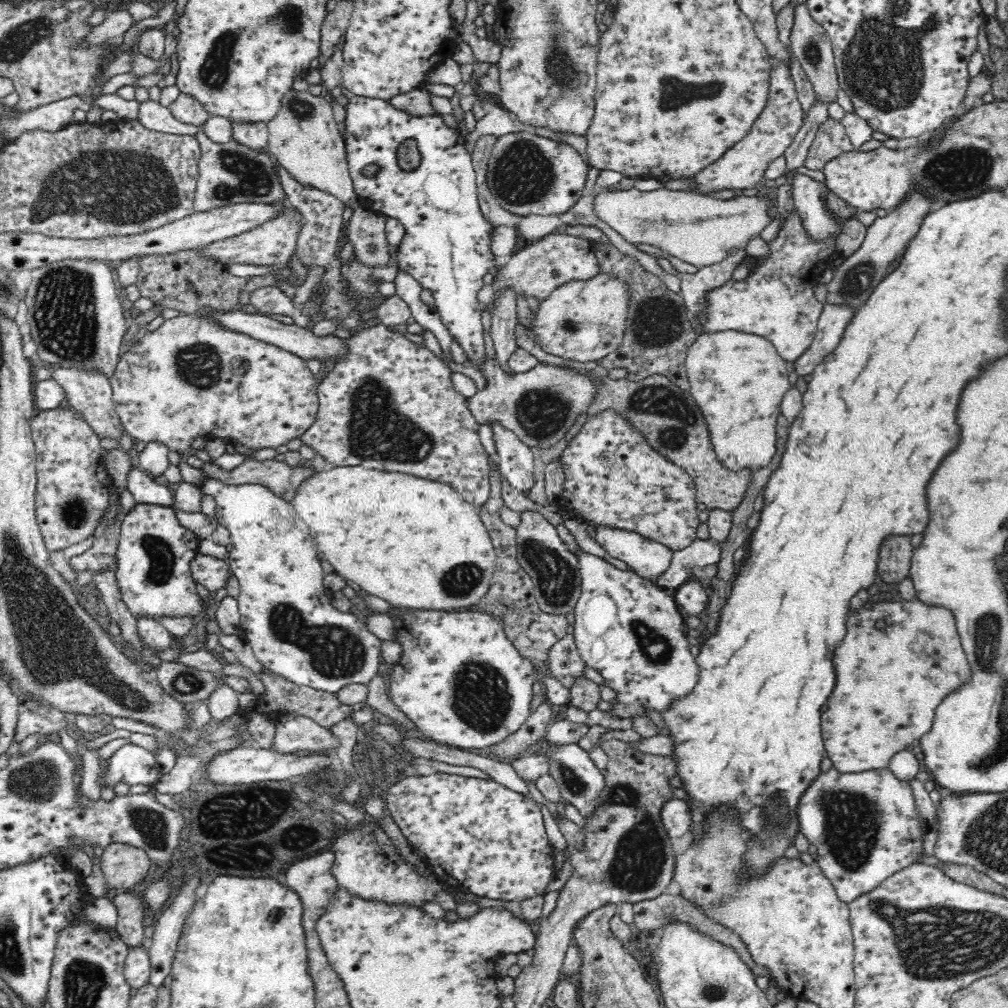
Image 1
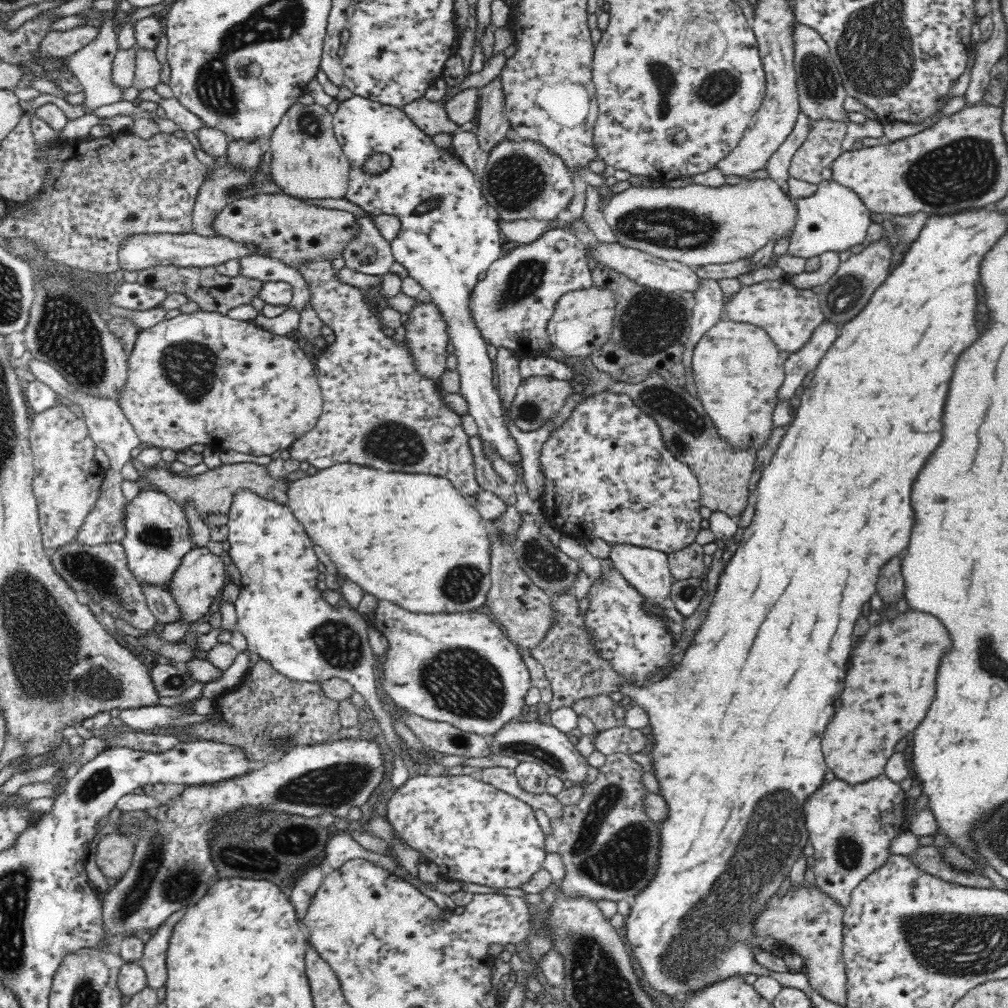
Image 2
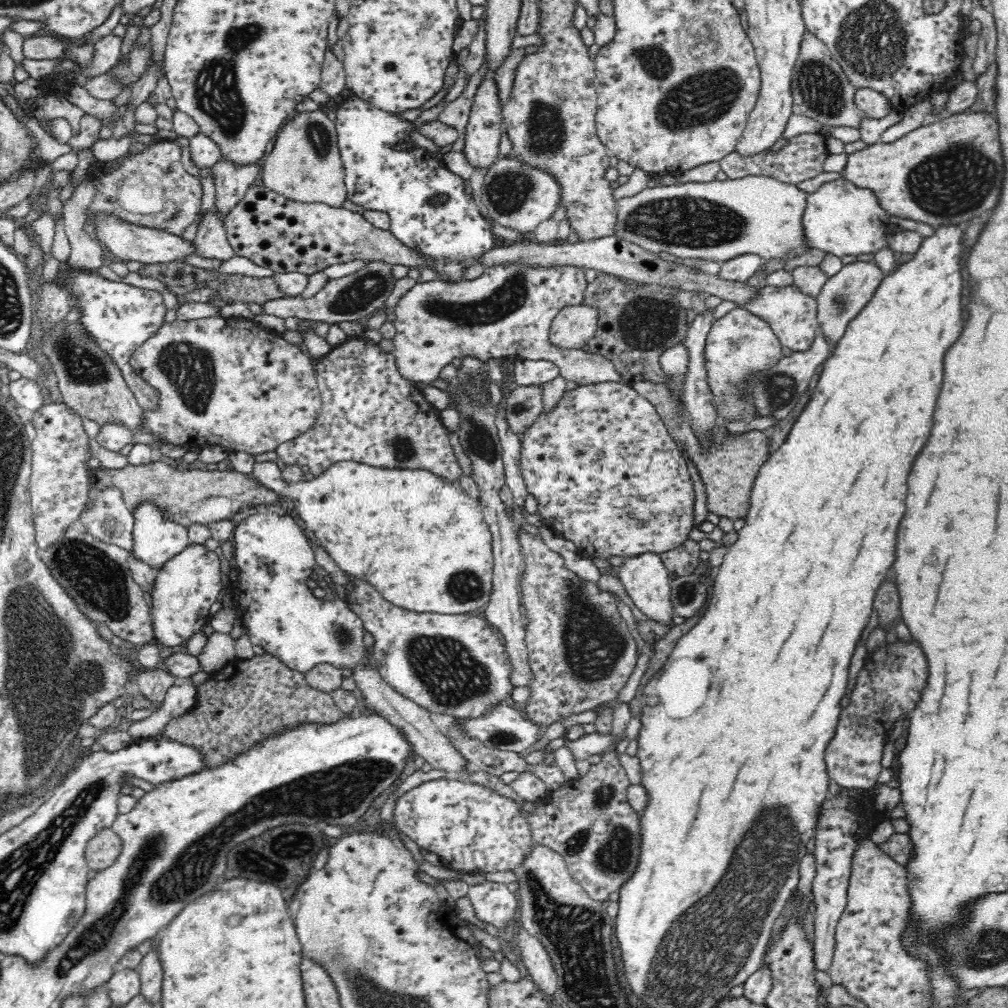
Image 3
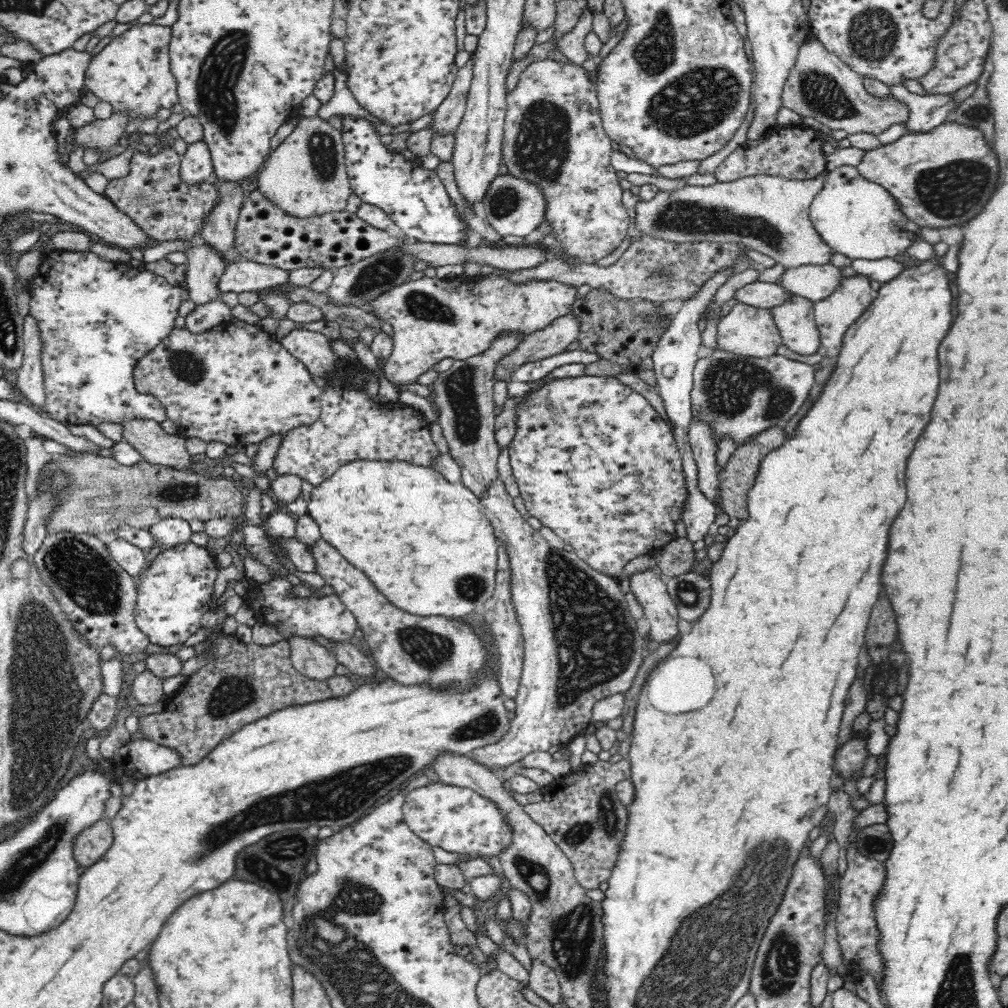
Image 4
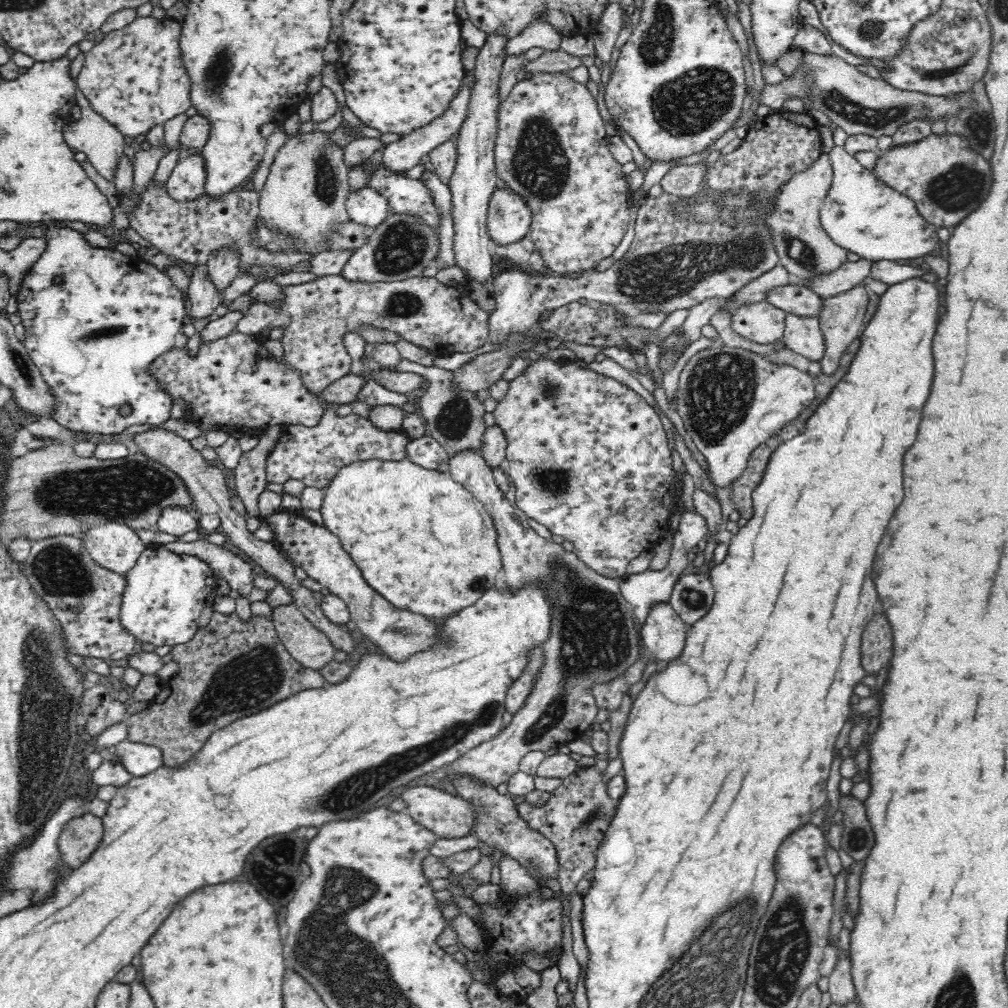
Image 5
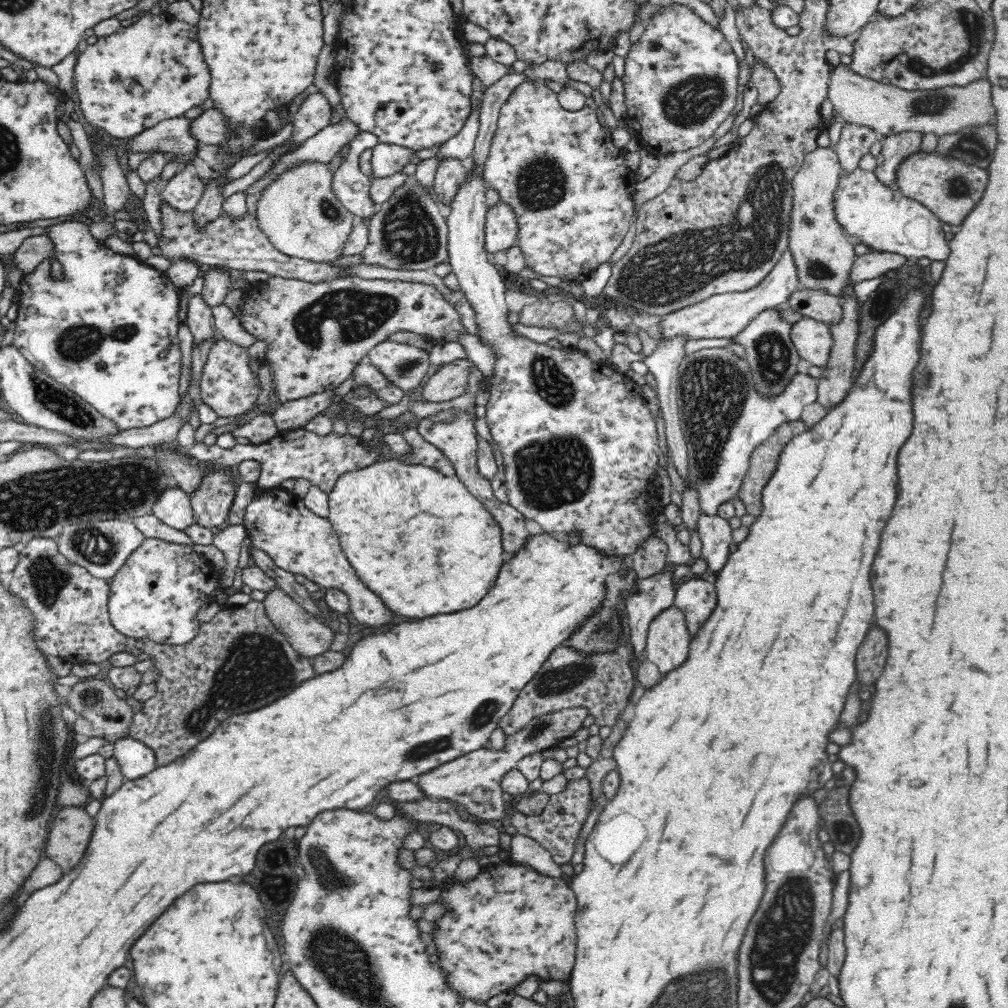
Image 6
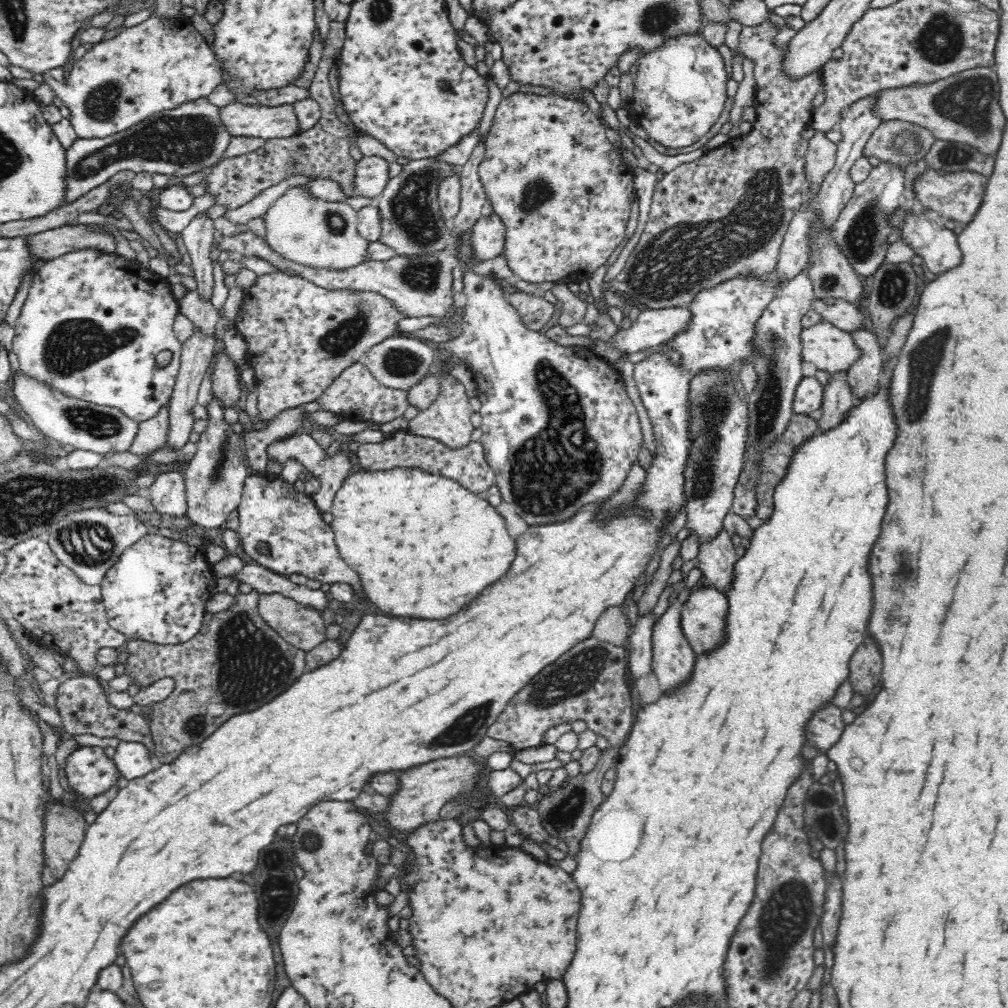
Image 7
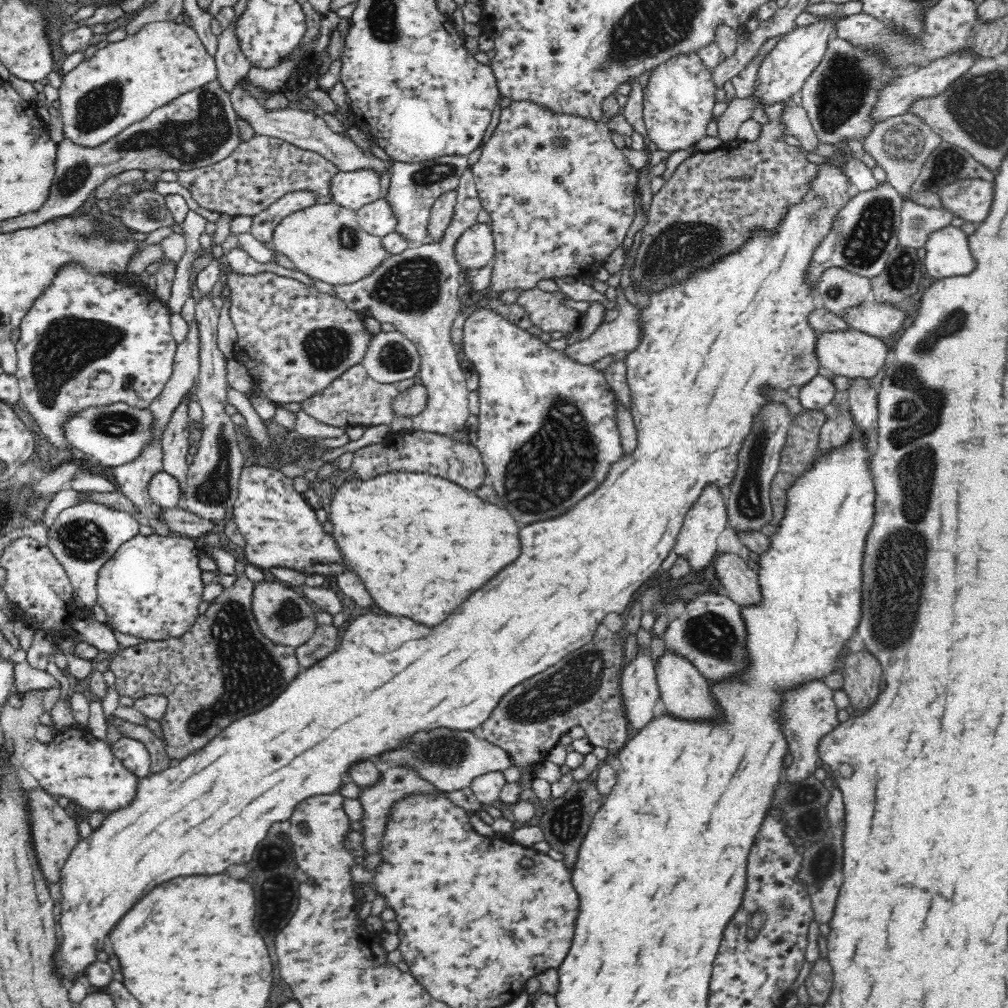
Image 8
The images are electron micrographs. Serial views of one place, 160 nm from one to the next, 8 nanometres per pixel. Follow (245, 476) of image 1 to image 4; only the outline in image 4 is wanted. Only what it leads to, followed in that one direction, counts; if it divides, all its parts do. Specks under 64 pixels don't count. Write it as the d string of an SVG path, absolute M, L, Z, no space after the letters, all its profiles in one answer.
M97 455L58 456L58 460L45 464L36 480L36 490L41 478L50 470L66 470L74 477L72 488L65 494L65 501L50 521L50 534L56 531L70 531L76 534L112 532L121 524L148 530L149 526L166 518L182 520L208 520L233 518L245 511L242 486L225 476L202 476L202 472L176 469L146 460L134 466L119 464L113 457Z

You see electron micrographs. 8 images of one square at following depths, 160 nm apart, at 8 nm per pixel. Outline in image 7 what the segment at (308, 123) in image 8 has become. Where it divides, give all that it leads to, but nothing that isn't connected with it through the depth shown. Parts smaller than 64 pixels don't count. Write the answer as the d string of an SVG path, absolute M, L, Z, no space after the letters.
M230 102L220 107L223 129L232 136L285 139L297 134L297 120L293 103L278 107L256 106Z

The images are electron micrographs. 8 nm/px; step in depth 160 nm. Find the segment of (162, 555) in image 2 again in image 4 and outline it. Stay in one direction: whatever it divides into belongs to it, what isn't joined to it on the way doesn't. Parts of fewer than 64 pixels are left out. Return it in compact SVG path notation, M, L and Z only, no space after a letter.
M166 518L159 520L147 530L153 538L153 544L160 550L170 550L191 540L193 530L189 521L181 518Z

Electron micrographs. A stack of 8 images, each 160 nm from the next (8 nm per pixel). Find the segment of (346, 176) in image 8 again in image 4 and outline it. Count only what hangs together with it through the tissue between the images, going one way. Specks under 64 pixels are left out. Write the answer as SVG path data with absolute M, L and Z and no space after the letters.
M471 53L470 60L457 70L448 96L434 112L434 118L430 123L434 135L452 133L458 128L464 116L467 96L472 86L474 60L476 60L476 55Z

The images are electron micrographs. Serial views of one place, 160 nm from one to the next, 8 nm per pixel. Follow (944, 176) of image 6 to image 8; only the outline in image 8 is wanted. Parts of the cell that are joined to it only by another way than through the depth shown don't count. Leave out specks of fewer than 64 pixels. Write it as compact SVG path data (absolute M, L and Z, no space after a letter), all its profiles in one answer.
M981 178L955 180L942 188L939 195L944 208L978 225L990 212L994 185Z

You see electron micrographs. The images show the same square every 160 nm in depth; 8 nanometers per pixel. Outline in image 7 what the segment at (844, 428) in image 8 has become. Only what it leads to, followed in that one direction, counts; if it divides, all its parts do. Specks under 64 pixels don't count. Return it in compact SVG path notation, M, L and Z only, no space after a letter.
M842 370L832 374L833 378L826 382L826 386L823 386L822 416L817 421L819 430L825 431L836 426L847 410L855 405L856 398L846 378L848 372L849 370Z

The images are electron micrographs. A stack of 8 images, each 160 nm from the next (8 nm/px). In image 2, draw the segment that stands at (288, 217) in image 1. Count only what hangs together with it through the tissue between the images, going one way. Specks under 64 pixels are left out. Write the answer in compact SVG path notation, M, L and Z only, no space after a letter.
M196 232L182 234L138 234L126 238L118 250L120 273L141 271L154 265L174 265L179 267L208 268L220 266L242 258L264 256L272 258L270 250L261 250L257 243L243 243L216 234L201 235Z

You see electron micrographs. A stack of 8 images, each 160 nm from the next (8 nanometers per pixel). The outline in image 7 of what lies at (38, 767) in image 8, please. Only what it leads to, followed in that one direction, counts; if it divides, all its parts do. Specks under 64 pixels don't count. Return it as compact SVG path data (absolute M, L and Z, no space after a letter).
M100 746L78 747L66 758L67 784L85 798L104 794L118 784L120 772Z

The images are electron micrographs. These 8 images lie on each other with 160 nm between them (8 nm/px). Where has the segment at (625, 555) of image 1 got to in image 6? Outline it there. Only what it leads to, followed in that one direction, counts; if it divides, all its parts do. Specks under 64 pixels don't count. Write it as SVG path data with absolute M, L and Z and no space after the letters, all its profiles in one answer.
M672 605L651 620L643 659L656 664L660 672L665 675L688 658L691 637L685 614Z

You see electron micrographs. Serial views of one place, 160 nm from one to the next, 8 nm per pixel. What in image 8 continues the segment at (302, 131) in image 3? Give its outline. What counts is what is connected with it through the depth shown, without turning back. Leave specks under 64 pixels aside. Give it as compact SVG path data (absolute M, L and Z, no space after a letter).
M332 202L314 203L287 215L275 226L271 247L292 260L295 268L312 280L320 280L334 287L366 278L392 255L382 246L381 237L368 234L362 229L357 222L355 210Z

